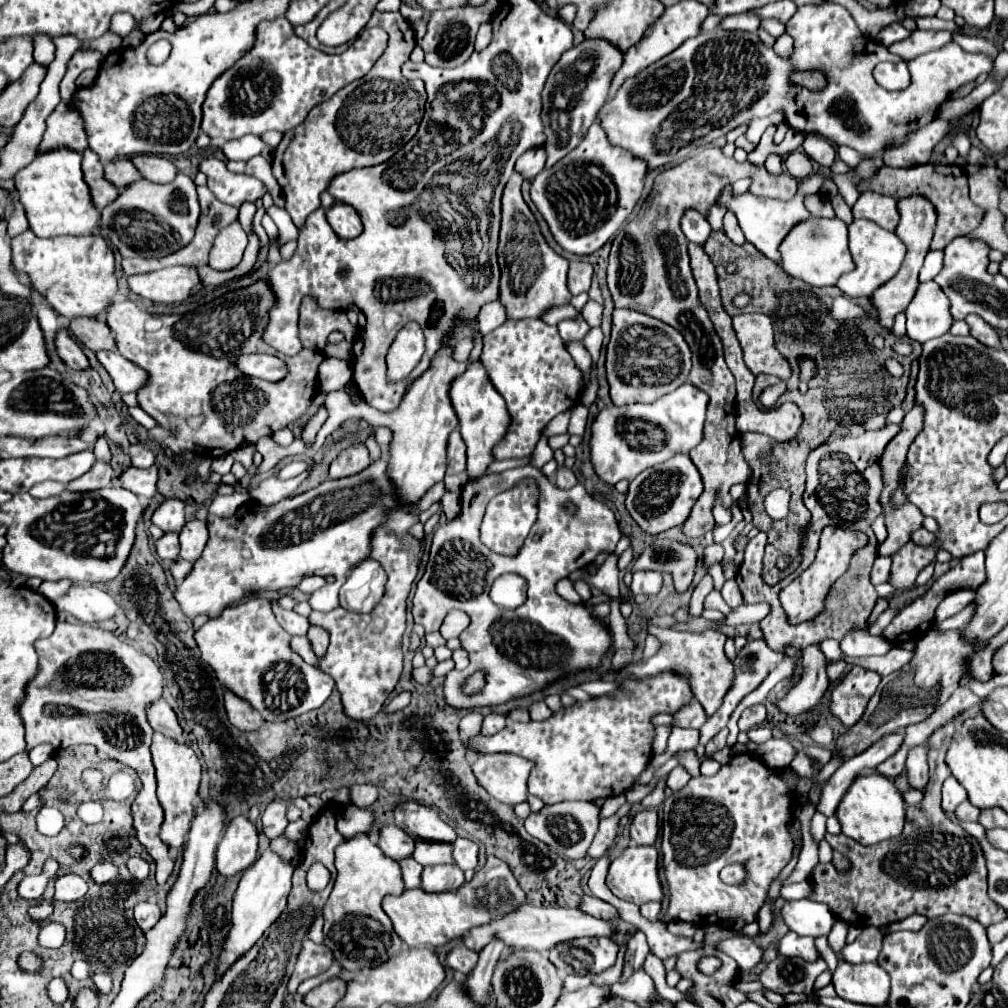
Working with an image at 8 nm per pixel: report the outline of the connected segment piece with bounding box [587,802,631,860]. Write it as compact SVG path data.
M625 803L611 818L605 818L601 824L599 824L599 830L587 850L587 854L595 860L599 860L613 844L615 844L615 838L617 838L617 826L622 817L626 816L631 809L631 804Z

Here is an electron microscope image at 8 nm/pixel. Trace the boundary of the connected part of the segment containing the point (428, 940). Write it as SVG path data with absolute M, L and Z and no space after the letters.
M489 856L485 866L475 872L473 880L465 882L457 890L425 892L421 888L413 888L399 896L385 896L381 906L391 918L395 932L407 942L407 946L443 946L455 938L461 938L475 926L483 926L507 912L513 912L513 874L503 860Z

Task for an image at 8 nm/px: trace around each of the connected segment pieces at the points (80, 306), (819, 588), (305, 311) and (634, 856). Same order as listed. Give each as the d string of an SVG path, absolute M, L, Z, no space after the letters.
M25 230L23 234L19 234L19 236L15 236L15 238L11 240L11 248L13 248L13 258L11 258L13 268L15 268L15 270L21 270L23 274L29 276L31 286L47 300L47 304L49 304L57 314L67 316L67 318L77 318L77 316L97 316L97 318L103 318L103 316L99 316L99 314L105 314L105 308L109 306L109 302L111 302L111 300L115 298L115 294L117 294L117 278L115 278L115 268L113 268L113 264L115 264L113 252L111 252L111 248L107 246L107 242L105 242L101 236L57 236L57 238L39 238L39 236L35 236L31 230Z
M825 526L825 528L823 528L821 542L819 542L819 552L817 552L815 562L813 562L805 572L801 572L789 586L785 586L785 588L781 590L781 594L779 594L781 606L785 608L789 622L801 624L801 622L805 622L805 620L815 618L815 616L823 610L823 600L825 600L825 594L827 594L829 586L831 586L841 574L845 574L853 550L855 550L855 548L861 548L861 546L865 546L865 544L867 544L867 536L865 536L863 532L849 530L849 528L841 528L841 526Z
M303 298L299 308L299 340L303 348L323 350L333 330L343 332L349 342L357 338L357 330L349 324L345 312L325 310L315 298Z
M627 846L609 866L609 890L621 900L637 906L651 900L661 900L663 890L657 874L657 858L659 854L655 846Z

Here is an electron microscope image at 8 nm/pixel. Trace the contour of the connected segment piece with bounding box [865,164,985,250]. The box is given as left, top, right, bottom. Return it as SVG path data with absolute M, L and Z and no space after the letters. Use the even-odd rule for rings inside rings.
M881 166L873 172L869 180L865 180L865 190L873 190L877 194L887 194L893 198L909 198L909 196L923 196L927 198L937 212L937 226L933 234L931 248L943 250L953 238L969 234L973 228L977 228L983 220L983 210L971 202L969 198L969 184L967 174L959 166L913 166L913 168L887 168Z

